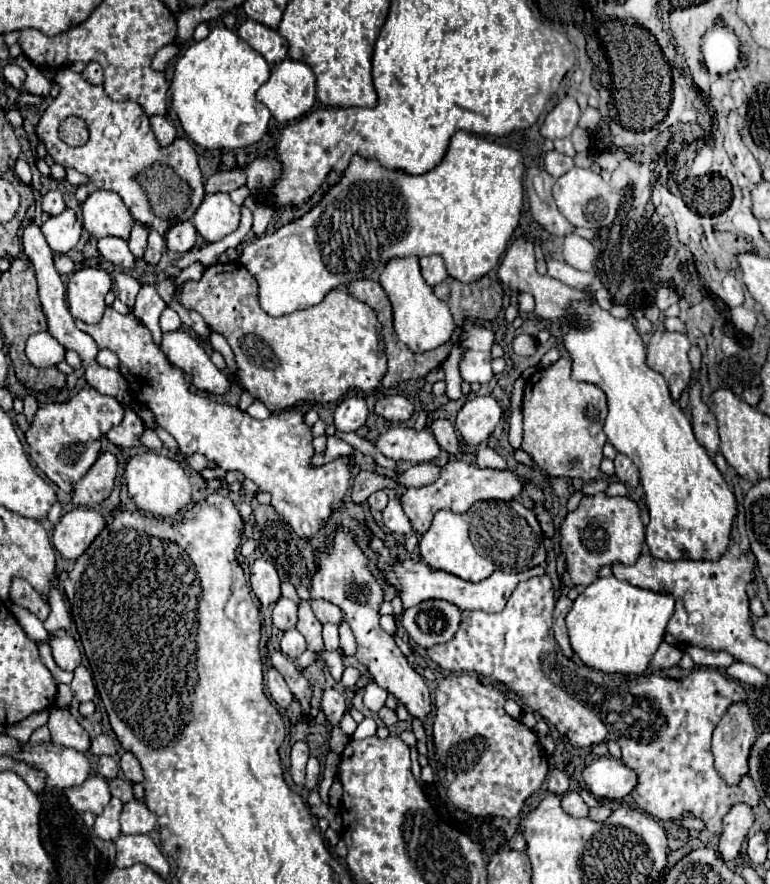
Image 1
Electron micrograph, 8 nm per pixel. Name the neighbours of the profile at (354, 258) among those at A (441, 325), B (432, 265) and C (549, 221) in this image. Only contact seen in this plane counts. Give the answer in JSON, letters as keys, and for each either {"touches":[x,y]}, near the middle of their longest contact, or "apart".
{"A":{"touches":[400,258]},"B":{"touches":[441,258]},"C":{"touches":[522,185]}}

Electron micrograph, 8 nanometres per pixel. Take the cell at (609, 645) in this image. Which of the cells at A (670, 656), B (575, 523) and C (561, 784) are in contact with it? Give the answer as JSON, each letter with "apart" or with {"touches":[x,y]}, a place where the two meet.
{"A":{"touches":[653,655]},"B":{"touches":[592,582]},"C":"apart"}

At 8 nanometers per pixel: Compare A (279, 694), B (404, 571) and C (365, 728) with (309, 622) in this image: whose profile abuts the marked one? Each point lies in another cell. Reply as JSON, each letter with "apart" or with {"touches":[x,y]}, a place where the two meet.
{"A":"apart","B":"apart","C":"apart"}

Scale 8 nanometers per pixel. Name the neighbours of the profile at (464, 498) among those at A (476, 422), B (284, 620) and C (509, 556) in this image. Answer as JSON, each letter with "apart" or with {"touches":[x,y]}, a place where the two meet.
{"A":"apart","B":"apart","C":{"touches":[465,511]}}

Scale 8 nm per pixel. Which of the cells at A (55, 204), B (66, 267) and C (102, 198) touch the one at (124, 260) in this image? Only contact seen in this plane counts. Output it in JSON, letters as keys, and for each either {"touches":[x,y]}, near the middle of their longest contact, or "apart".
{"A":"apart","B":"apart","C":{"touches":[113,236]}}

